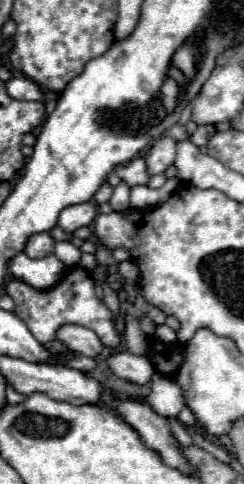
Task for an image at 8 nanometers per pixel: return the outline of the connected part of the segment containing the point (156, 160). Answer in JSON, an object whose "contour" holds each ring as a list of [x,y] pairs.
{"contour":[[[168,135],[160,137],[158,141],[154,141],[154,145],[150,149],[150,155],[146,157],[148,173],[150,175],[164,173],[170,165],[174,165],[174,159],[176,159],[176,141]]]}

